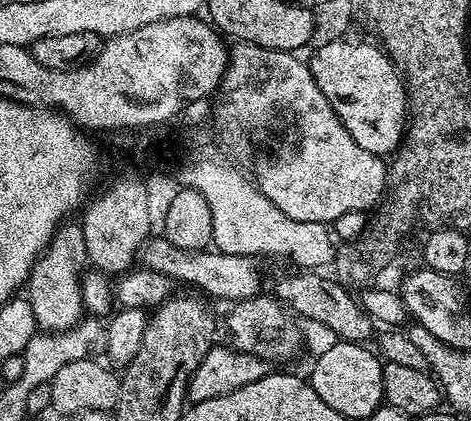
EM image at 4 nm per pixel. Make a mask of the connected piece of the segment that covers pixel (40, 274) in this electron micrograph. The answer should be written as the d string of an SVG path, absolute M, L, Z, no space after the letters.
M64 221L53 233L49 245L31 266L25 284L25 297L33 305L36 328L43 331L64 331L84 318L81 277L88 266L85 233L78 222Z

